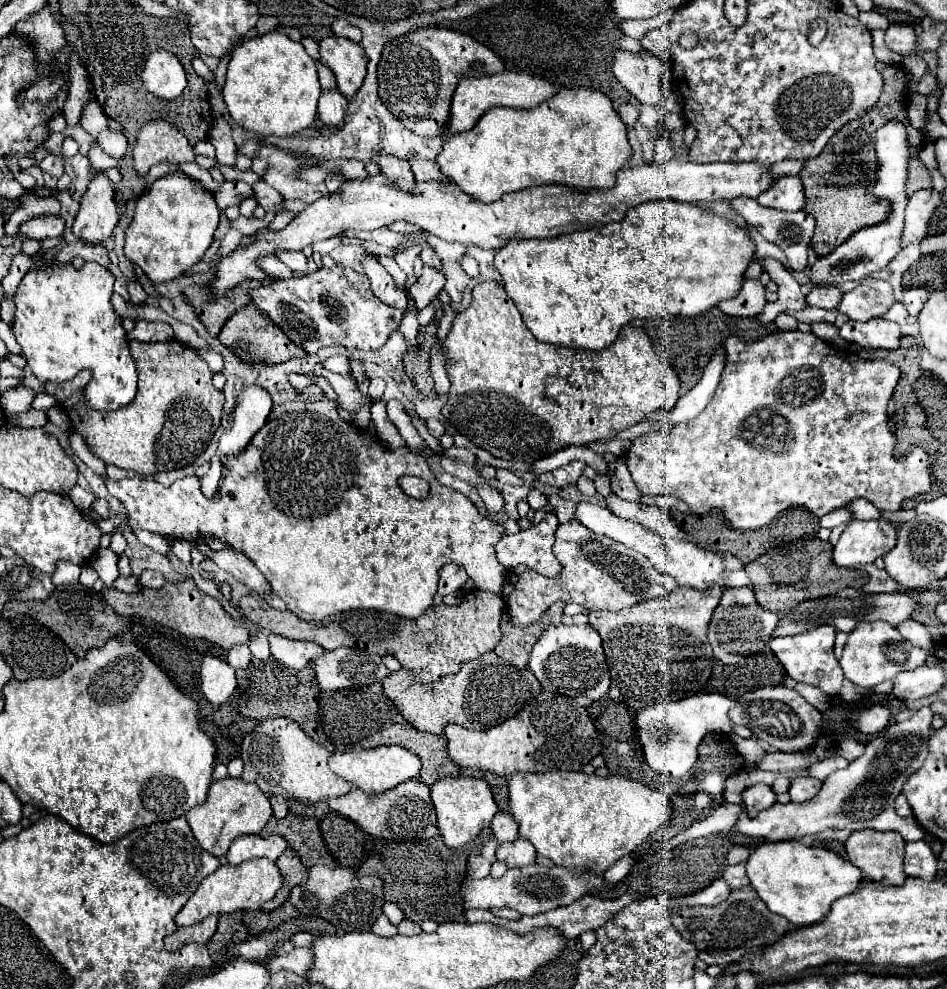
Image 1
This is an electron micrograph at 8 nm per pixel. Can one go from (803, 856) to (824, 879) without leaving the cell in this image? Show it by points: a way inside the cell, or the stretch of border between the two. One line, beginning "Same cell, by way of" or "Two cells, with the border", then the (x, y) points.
Same cell, by way of (823, 880)

